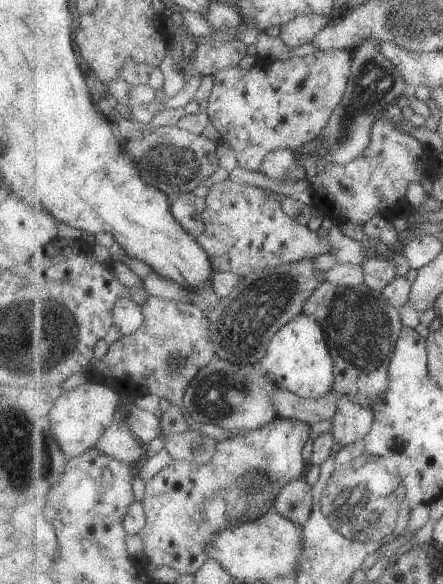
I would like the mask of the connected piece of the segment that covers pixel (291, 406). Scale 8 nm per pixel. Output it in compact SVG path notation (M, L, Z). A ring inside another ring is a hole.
M282 388L273 396L280 417L305 421L309 424L329 421L332 425L338 411L339 399L340 395L334 391L319 398L306 399Z

